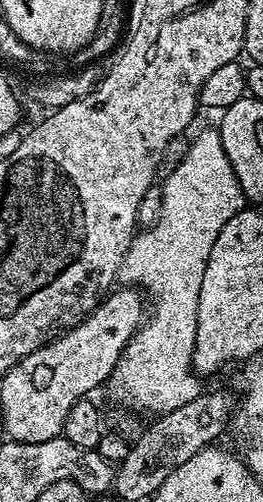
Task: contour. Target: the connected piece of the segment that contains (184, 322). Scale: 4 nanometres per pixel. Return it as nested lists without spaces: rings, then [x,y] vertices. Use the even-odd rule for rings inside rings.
[[[218,130],[203,131],[195,140],[190,140],[183,159],[167,177],[163,183],[159,220],[151,231],[140,230],[136,234],[119,267],[122,282],[146,292],[150,306],[152,303],[155,308],[152,311],[150,308],[149,318],[129,345],[125,345],[105,384],[105,391],[111,394],[113,402],[139,411],[152,411],[155,417],[181,409],[181,405],[193,401],[205,390],[191,365],[197,341],[201,277],[205,277],[205,265],[217,233],[221,233],[229,217],[245,206],[243,190],[233,173],[233,165],[229,165],[229,157],[225,157]]]

